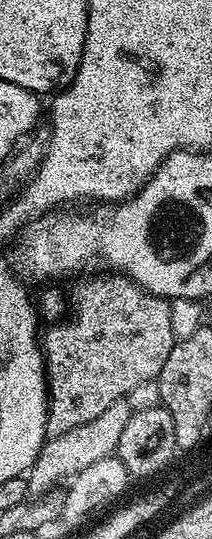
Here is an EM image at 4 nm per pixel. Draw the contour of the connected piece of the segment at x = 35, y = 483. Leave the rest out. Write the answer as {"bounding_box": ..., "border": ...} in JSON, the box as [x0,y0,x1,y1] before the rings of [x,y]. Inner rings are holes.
{"bounding_box":[27,400,131,496],"border":[[[122,400],[111,404],[101,415],[95,416],[95,420],[87,420],[87,424],[79,424],[79,428],[71,428],[71,432],[63,432],[63,436],[49,438],[42,446],[39,456],[33,462],[33,467],[27,471],[29,493],[33,496],[45,496],[60,478],[69,480],[74,475],[82,472],[95,460],[112,455],[117,449],[119,438],[123,435],[123,428],[130,418],[131,406],[128,401]]]}

